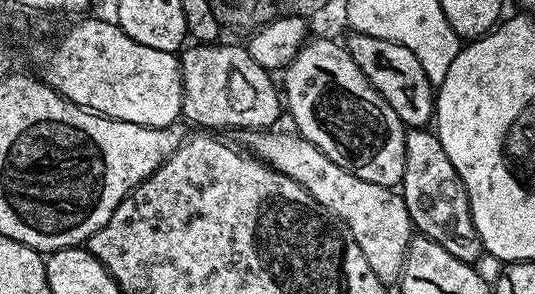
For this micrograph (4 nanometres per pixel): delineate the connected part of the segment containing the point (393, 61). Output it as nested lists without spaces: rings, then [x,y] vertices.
[[[352,32],[350,36],[351,38],[345,41],[345,47],[349,51],[353,63],[357,63],[357,67],[361,67],[365,79],[369,79],[369,83],[383,96],[385,103],[389,103],[389,107],[393,107],[393,111],[397,111],[404,126],[426,126],[432,120],[437,93],[425,75],[425,69],[421,67],[417,55],[413,55],[413,51],[409,51],[409,47],[401,47],[392,41],[377,39],[373,35]]]

